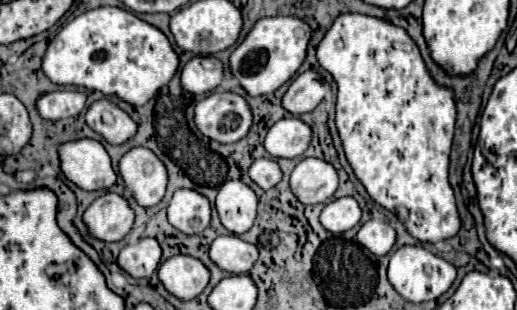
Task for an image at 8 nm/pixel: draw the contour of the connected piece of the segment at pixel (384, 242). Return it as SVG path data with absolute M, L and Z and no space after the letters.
M366 221L358 231L358 243L374 255L386 255L396 243L396 229L384 221Z

